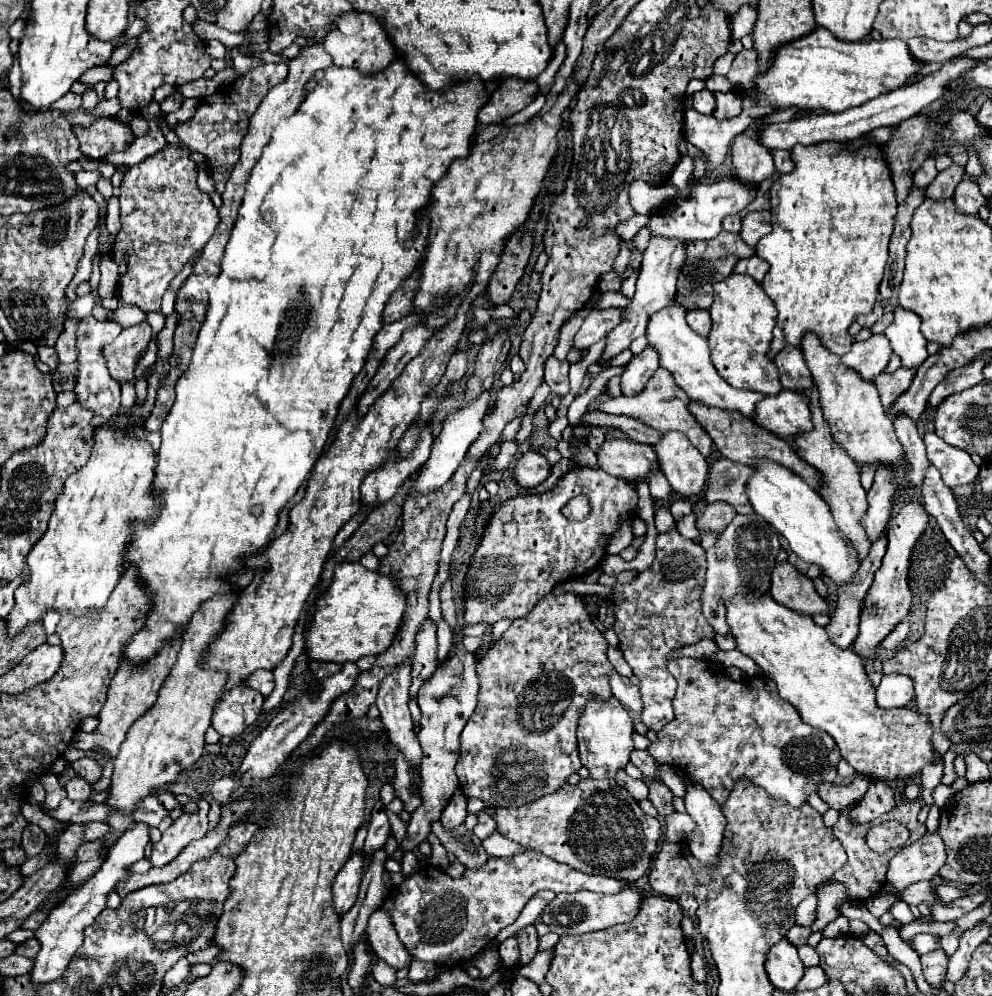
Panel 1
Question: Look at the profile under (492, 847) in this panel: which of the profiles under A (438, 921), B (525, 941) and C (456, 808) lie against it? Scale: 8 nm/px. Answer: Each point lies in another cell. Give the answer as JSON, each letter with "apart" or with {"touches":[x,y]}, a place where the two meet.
{"A":{"touches":[508,856]},"B":"apart","C":"apart"}

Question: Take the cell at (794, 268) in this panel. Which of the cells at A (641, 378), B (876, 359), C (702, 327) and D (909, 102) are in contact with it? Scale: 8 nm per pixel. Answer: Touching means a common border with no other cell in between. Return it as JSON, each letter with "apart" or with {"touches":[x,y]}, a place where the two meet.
{"A":"apart","B":{"touches":[849,350]},"C":"apart","D":{"touches":[816,143]}}

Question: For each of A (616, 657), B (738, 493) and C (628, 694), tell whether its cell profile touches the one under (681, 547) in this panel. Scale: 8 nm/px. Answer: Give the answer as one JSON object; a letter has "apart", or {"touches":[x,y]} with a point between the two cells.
{"A":{"touches":[625,660]},"B":"apart","C":{"touches":[641,700]}}

